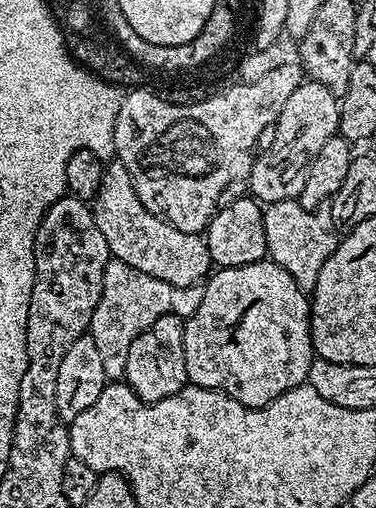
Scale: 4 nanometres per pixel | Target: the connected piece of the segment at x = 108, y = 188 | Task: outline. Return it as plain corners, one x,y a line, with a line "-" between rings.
116,158
103,167
100,190
94,195
92,211
100,234
104,234
104,242
108,242
111,257
120,262
128,262
128,266
140,270
140,274
152,274
152,278
172,282
172,286
202,284
211,275
212,265
205,239
196,232
176,230
176,226
164,222
159,216
153,216
144,206
144,202
140,202
128,170

